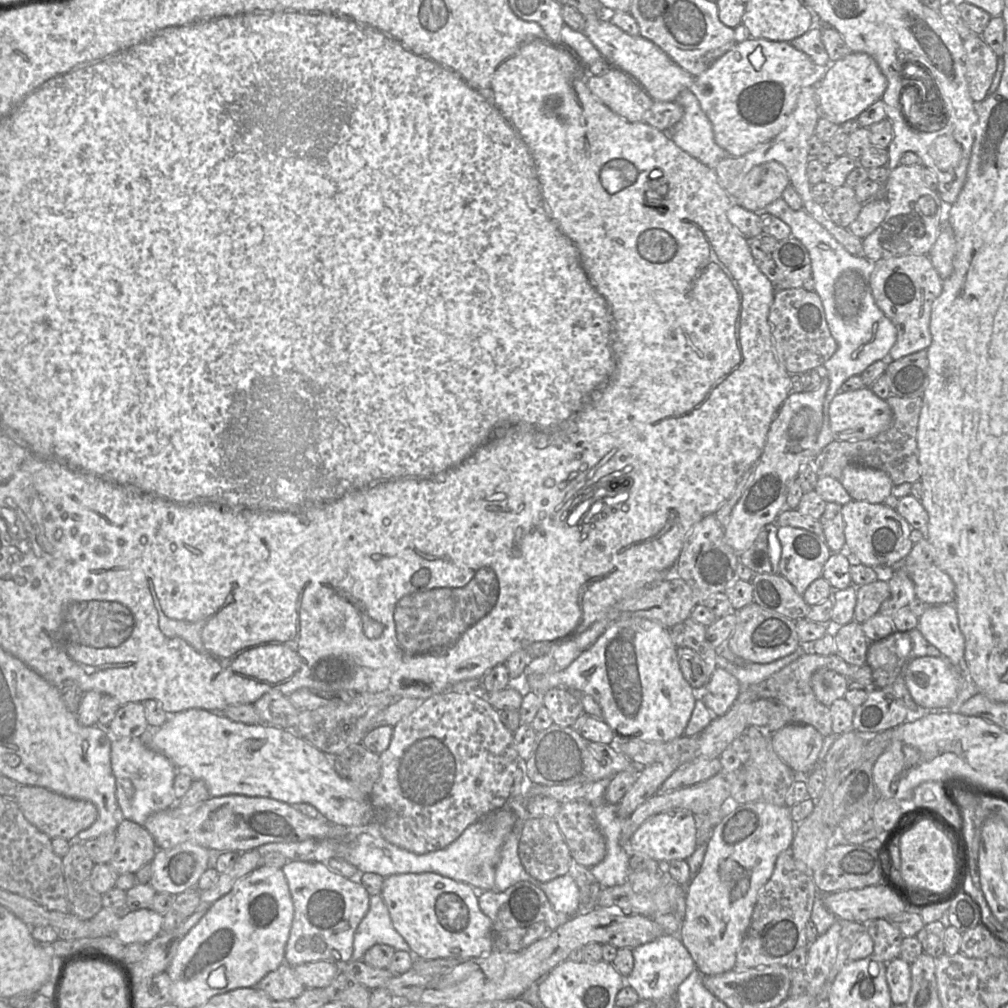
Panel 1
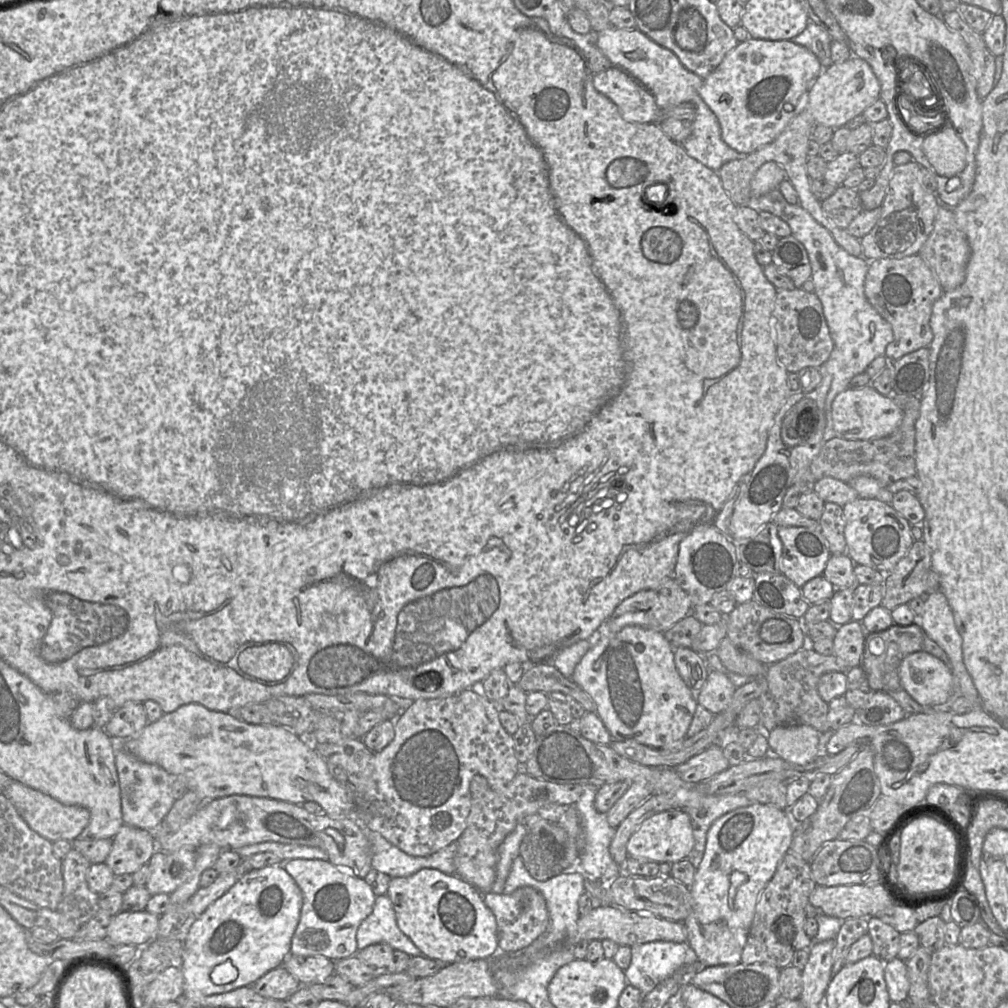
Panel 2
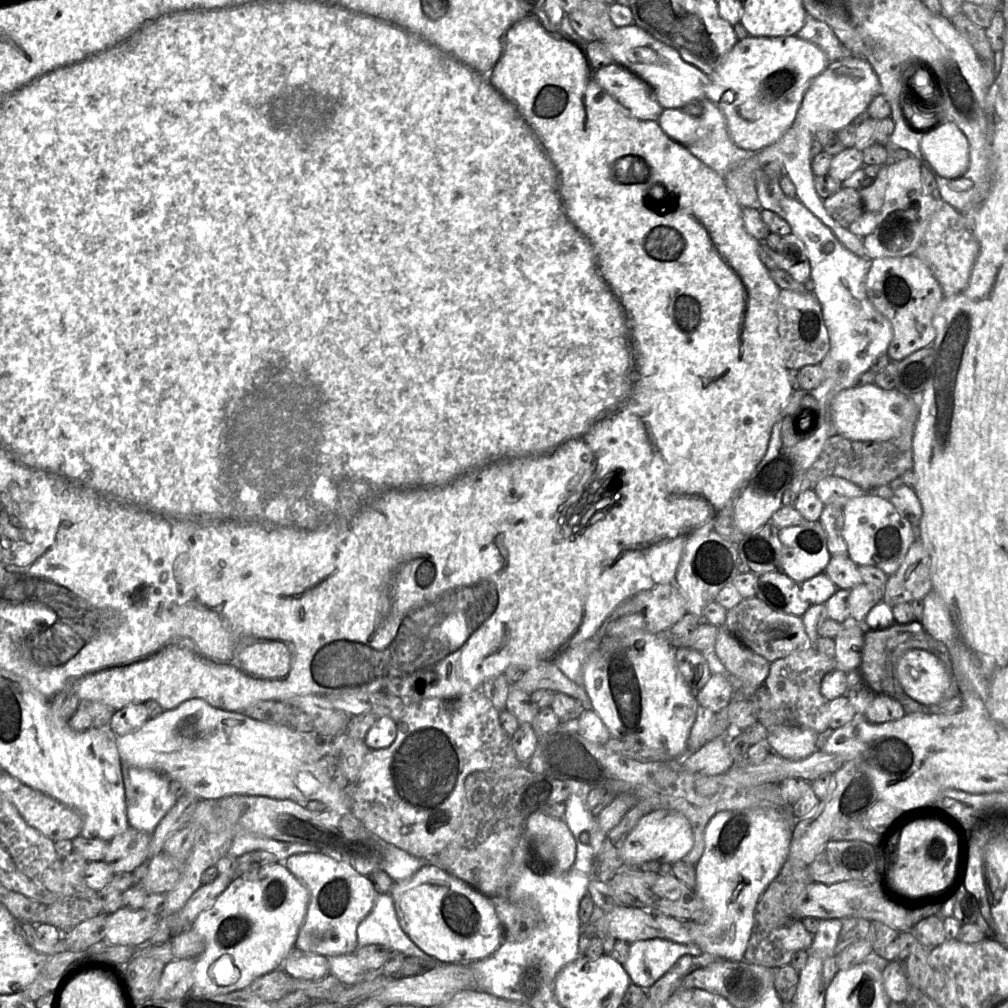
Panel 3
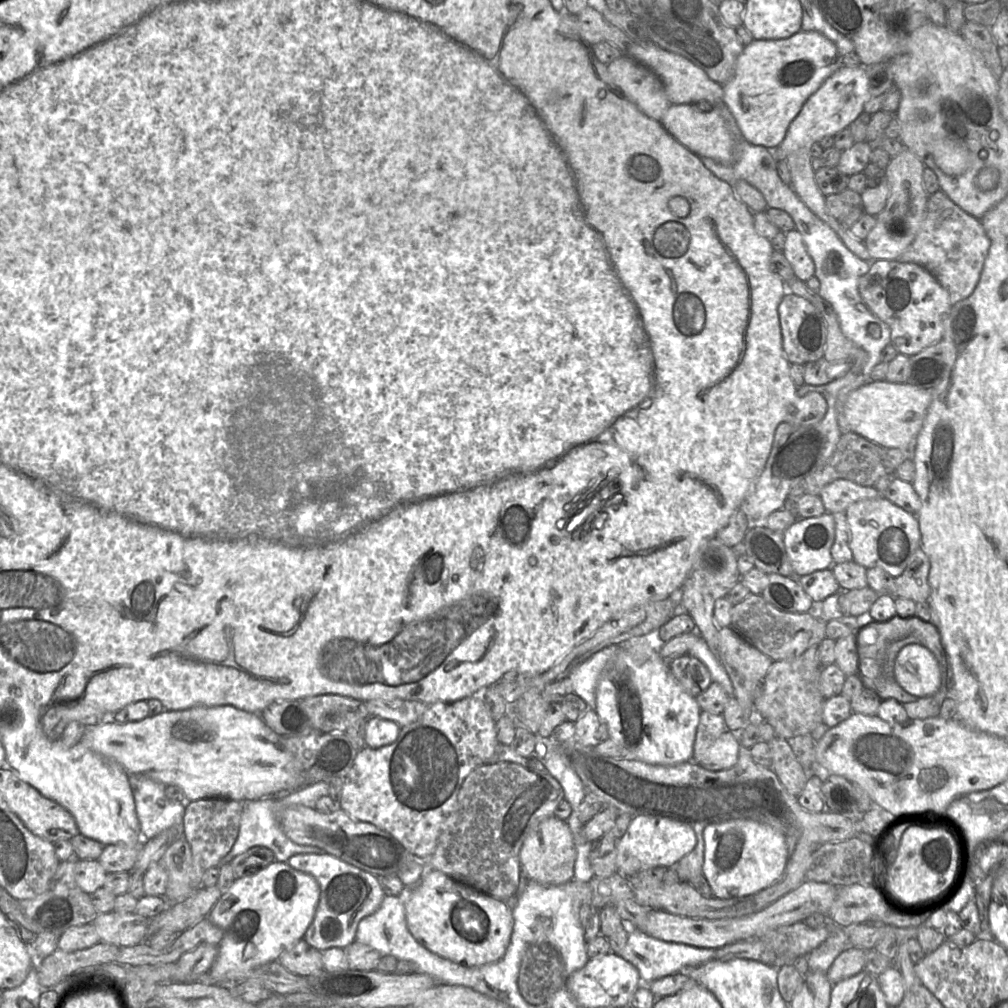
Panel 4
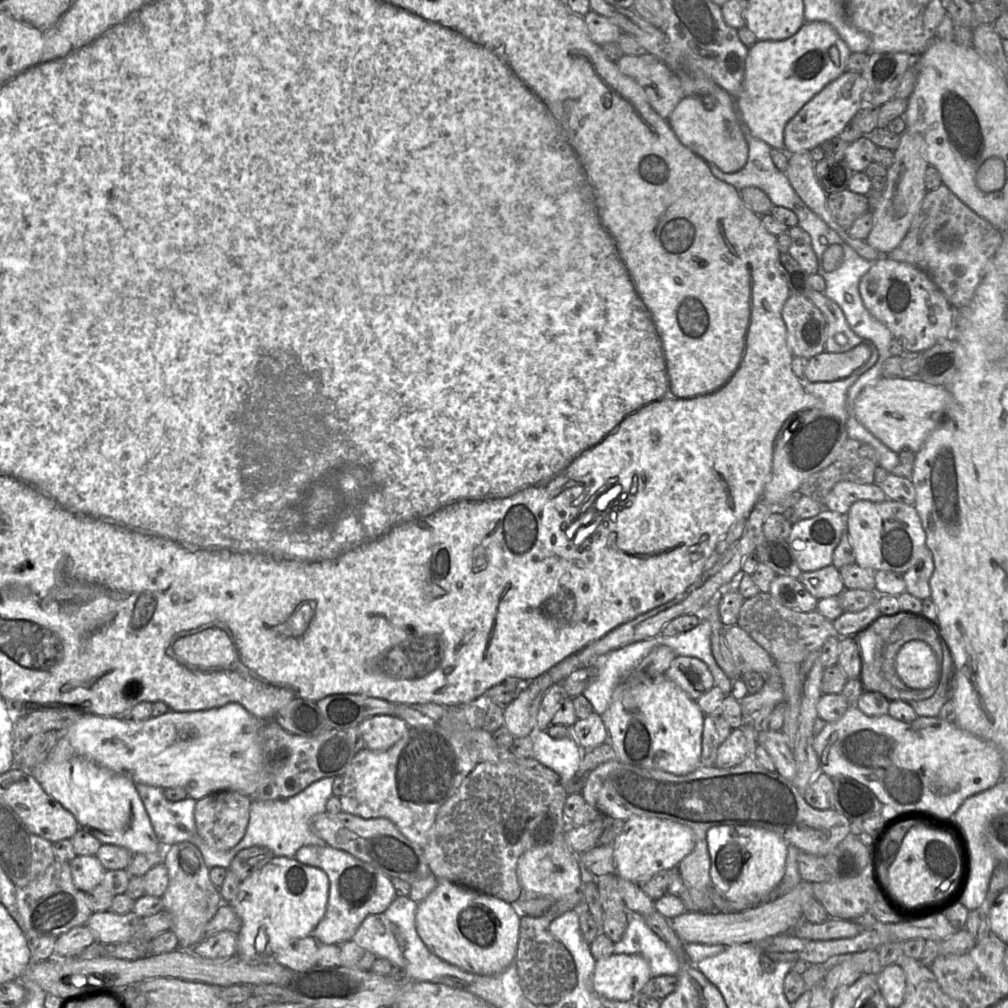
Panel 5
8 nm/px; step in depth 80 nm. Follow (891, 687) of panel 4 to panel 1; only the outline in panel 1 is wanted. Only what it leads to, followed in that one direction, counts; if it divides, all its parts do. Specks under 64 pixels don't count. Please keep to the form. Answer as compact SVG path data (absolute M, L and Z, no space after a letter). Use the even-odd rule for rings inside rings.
M894 631L889 636L869 643L866 665L871 669L873 686L884 689L893 684L911 651L908 632Z

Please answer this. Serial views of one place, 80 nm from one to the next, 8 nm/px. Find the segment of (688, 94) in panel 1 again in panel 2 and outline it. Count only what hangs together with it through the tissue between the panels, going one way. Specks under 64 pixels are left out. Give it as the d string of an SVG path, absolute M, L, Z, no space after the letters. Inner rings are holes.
M699 95L693 97L692 103L696 108L696 115L692 121L692 132L681 143L690 157L718 172L725 163L749 155L735 151L722 140L716 115Z

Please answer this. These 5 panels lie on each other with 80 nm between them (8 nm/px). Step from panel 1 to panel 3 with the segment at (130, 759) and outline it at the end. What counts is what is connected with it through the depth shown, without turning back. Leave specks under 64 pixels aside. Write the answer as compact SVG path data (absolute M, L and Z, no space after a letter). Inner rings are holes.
M123 763L122 775L129 826L153 833L177 802L170 792L171 779L163 773Z

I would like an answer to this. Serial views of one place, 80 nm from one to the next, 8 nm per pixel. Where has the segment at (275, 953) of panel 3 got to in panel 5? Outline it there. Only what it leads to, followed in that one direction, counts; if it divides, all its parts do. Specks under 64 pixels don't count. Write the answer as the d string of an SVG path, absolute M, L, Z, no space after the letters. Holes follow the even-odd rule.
M273 857L259 871L241 881L238 893L228 903L241 919L237 933L237 953L249 959L274 956L292 941L312 935L325 915L329 895L327 874L316 867L305 865L295 858Z

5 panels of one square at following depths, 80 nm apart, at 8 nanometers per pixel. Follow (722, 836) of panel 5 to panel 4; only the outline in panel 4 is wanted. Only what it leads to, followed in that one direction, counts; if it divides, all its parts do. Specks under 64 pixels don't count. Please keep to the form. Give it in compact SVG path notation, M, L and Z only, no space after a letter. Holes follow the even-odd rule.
M736 819L710 824L704 829L705 855L703 876L708 881L713 897L729 899L745 897L766 889L781 880L788 861L786 838L782 831L749 819Z

